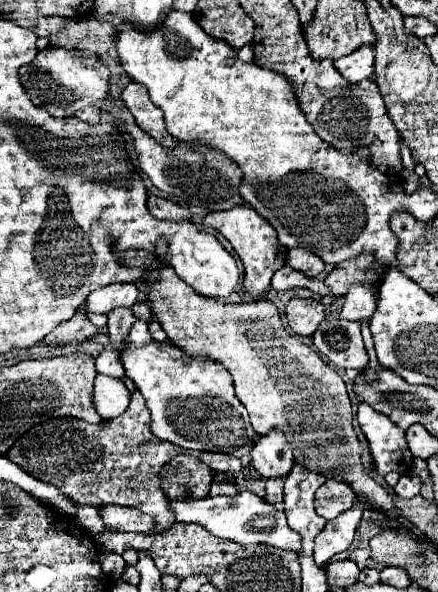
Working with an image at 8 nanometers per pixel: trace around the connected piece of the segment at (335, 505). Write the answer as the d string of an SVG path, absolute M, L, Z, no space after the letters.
M326 481L318 491L316 491L316 513L324 519L334 519L342 511L350 509L356 501L354 491L340 481Z

